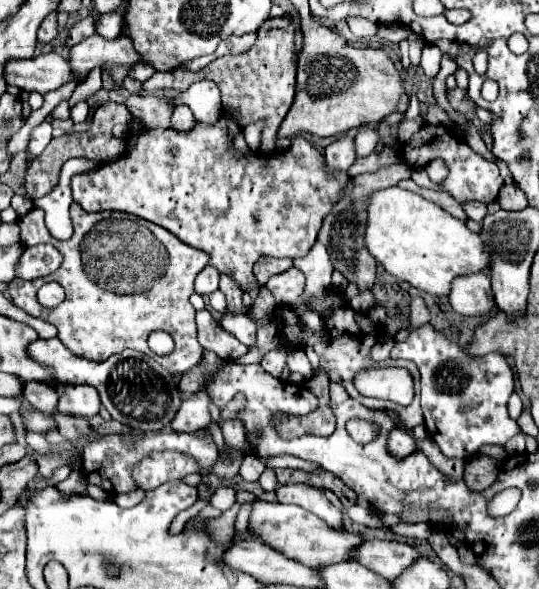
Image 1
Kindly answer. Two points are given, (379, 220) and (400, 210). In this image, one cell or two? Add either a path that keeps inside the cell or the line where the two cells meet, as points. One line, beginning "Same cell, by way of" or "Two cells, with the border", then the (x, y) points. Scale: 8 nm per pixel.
Same cell, by way of (389, 214)

